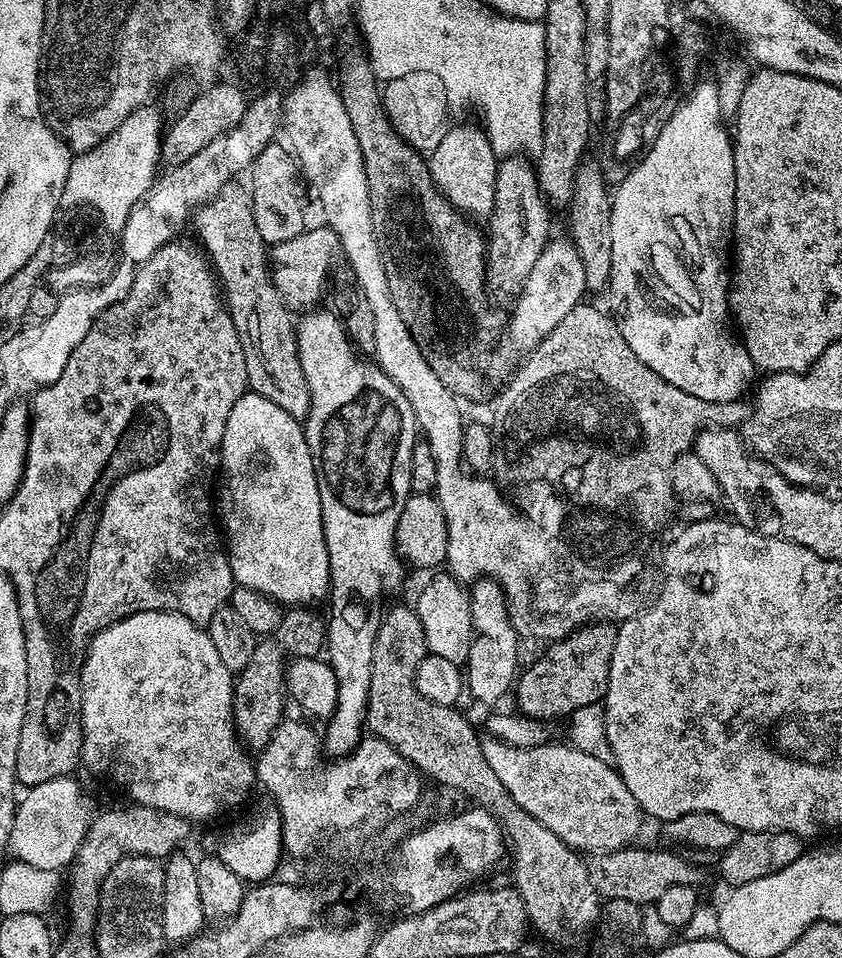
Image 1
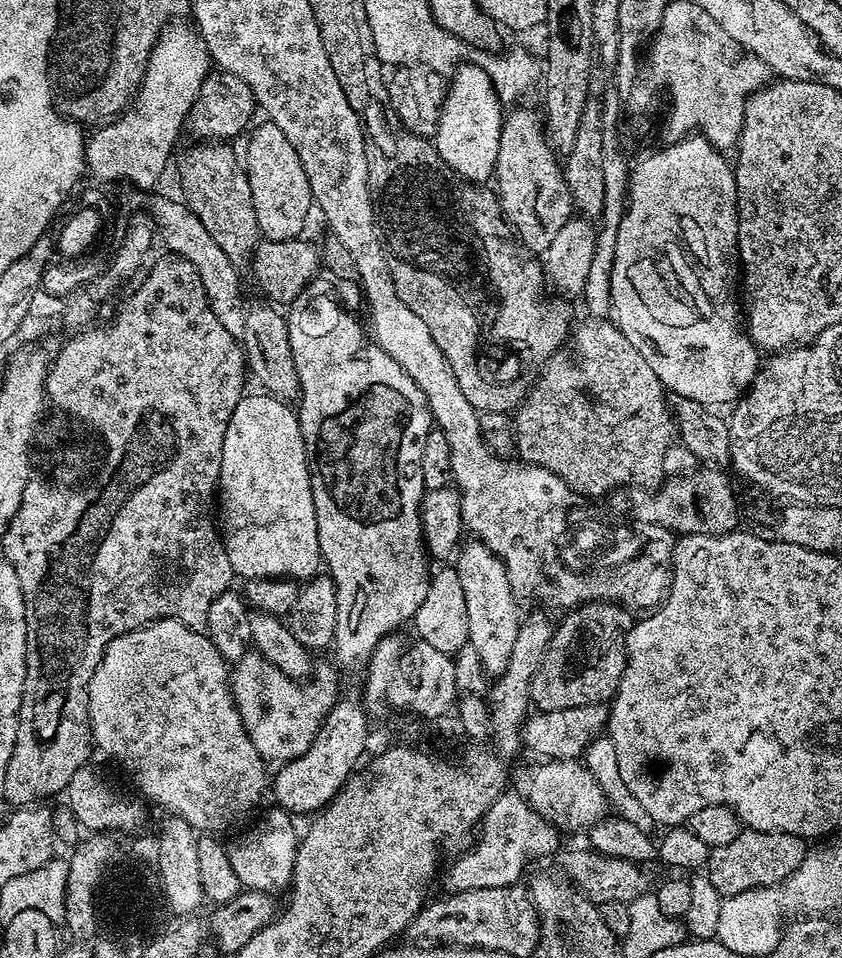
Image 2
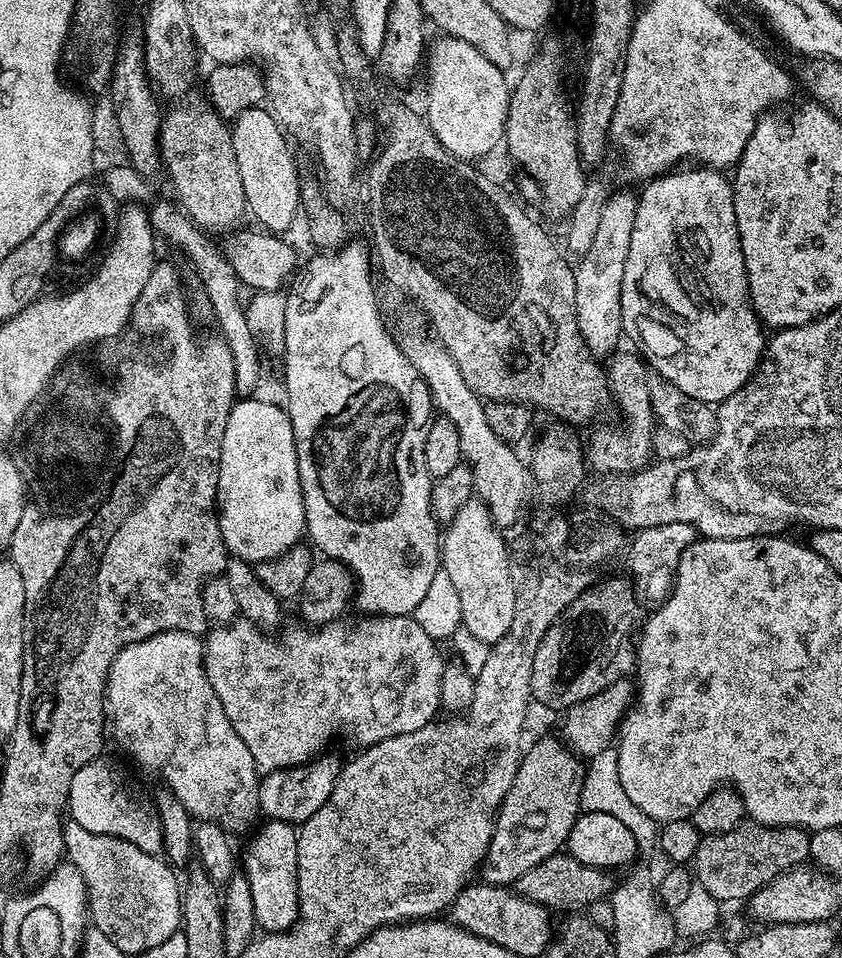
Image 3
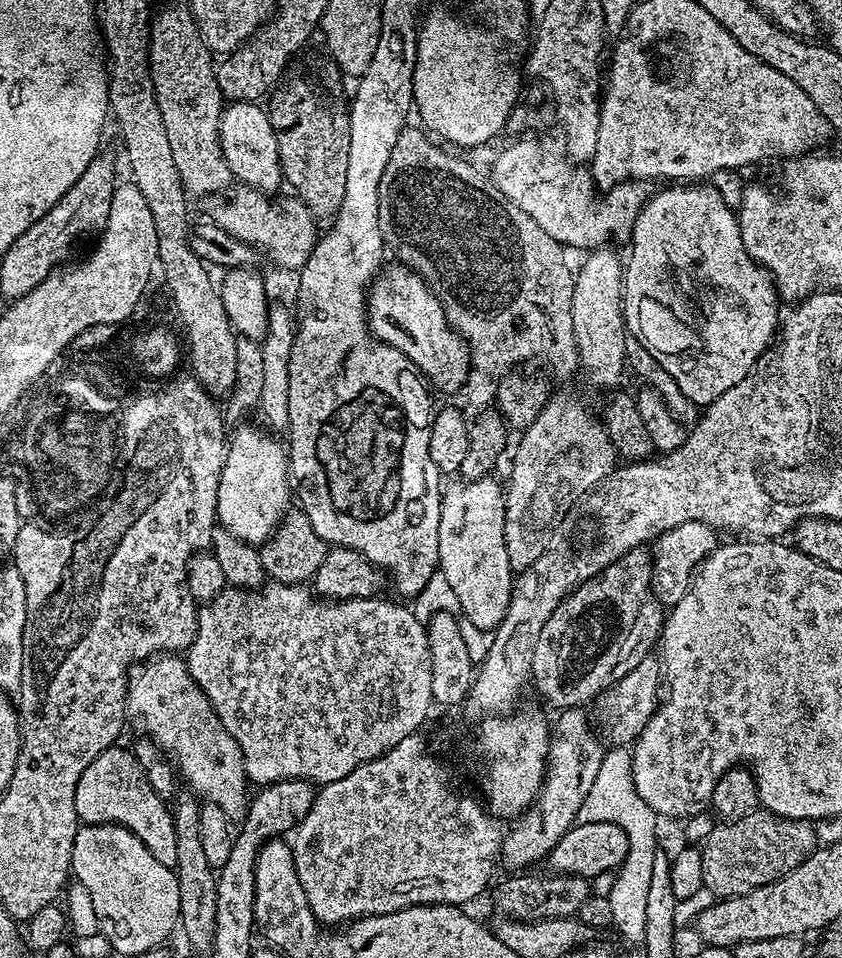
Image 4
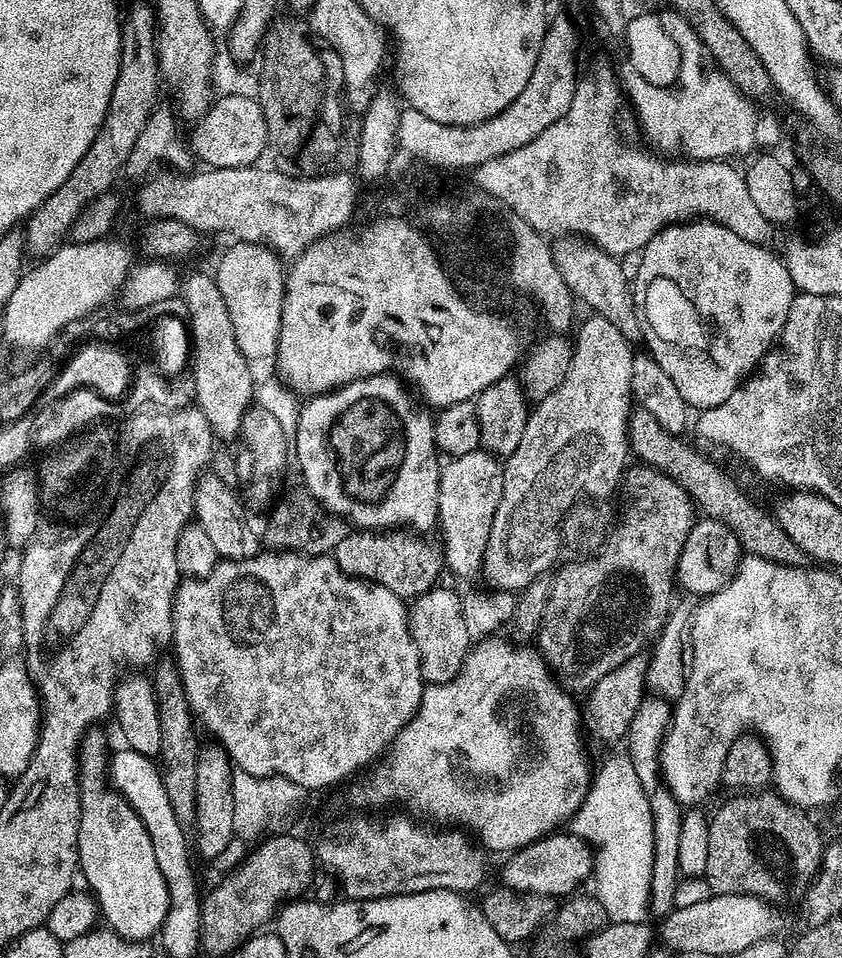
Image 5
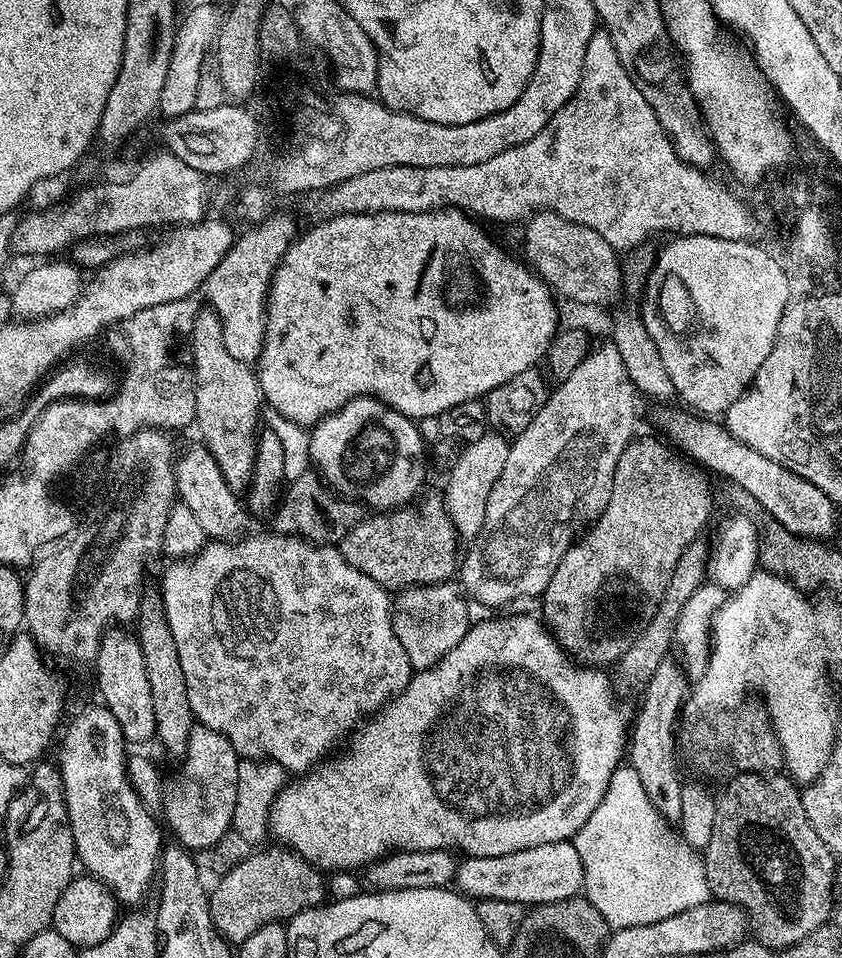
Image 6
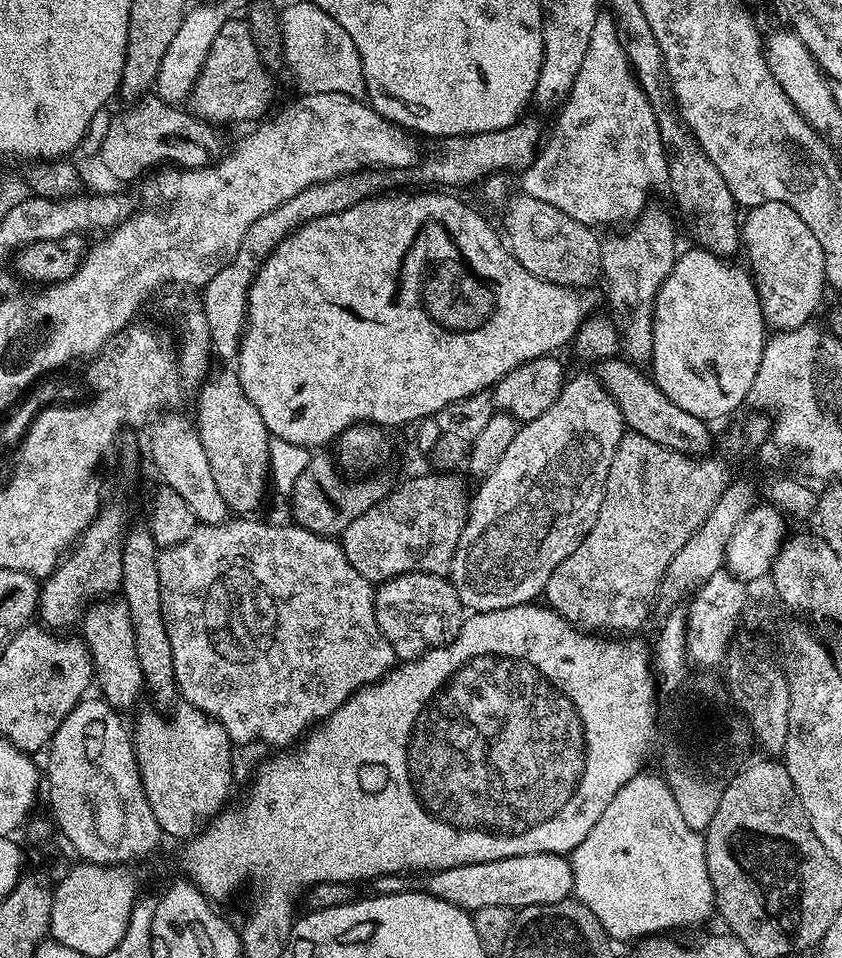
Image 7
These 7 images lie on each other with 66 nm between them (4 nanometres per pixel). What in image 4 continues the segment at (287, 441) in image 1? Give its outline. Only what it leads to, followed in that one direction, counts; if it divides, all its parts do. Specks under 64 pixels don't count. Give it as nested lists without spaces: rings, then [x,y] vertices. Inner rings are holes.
[[[240,428],[231,433],[224,453],[218,482],[216,515],[219,523],[245,544],[261,545],[272,535],[281,516],[289,511],[290,465],[283,443],[256,428]]]

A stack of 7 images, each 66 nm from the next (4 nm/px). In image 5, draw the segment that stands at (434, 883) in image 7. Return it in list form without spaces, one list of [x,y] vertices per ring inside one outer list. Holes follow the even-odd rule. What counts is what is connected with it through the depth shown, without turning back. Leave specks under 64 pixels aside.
[[[571,832],[549,833],[540,840],[517,849],[502,868],[501,883],[515,892],[538,893],[553,898],[564,898],[575,893],[594,870],[591,845]]]

